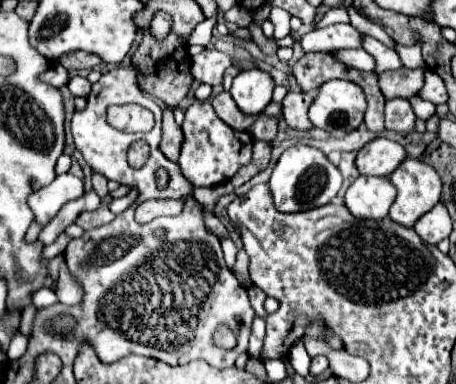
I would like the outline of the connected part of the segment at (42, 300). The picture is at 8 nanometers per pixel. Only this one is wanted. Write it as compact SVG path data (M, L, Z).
M41 288L41 292L37 292L35 298L33 298L33 304L35 304L37 308L49 308L49 306L53 306L53 304L58 302L59 300L55 291L47 288Z

